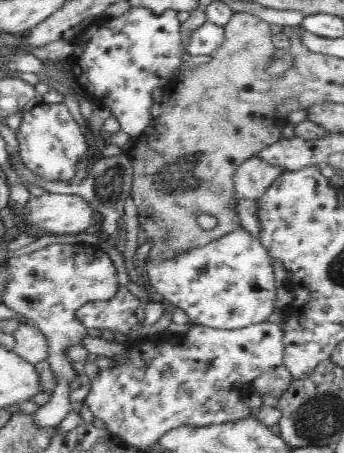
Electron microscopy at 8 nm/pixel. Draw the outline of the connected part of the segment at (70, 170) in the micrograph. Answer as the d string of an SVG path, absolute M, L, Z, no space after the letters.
M42 102L37 104L33 110L25 111L16 134L19 157L25 167L33 174L45 180L53 180L53 182L69 184L75 176L77 163L87 155L89 150L88 142L64 102Z

